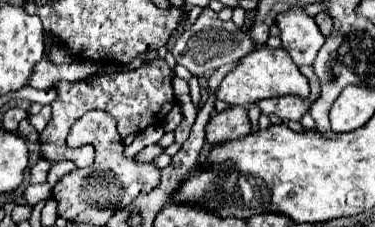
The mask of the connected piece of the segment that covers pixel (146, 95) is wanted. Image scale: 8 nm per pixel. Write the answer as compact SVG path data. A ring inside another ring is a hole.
M151 60L143 64L139 70L133 72L113 72L113 74L99 74L91 76L87 80L79 82L55 82L57 100L51 102L51 120L49 124L39 132L39 144L41 144L41 158L49 162L61 162L69 160L77 168L91 166L93 162L93 150L91 146L81 146L77 150L69 150L65 144L65 138L69 134L69 128L91 108L105 110L117 120L117 130L121 138L125 138L129 132L141 132L147 126L161 124L167 116L167 112L175 106L175 94L173 94L173 72L165 64L165 60Z

